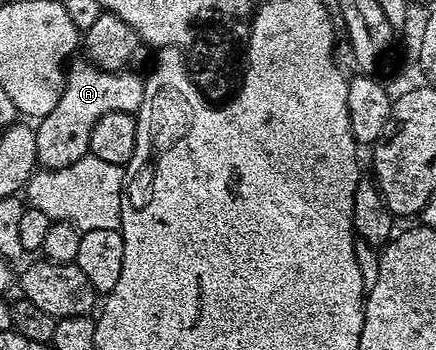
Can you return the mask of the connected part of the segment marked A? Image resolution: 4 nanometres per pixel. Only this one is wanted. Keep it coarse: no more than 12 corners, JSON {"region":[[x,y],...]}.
{"region":[[73,60],[35,126],[37,162],[89,156],[94,123],[137,114],[144,77]]}

